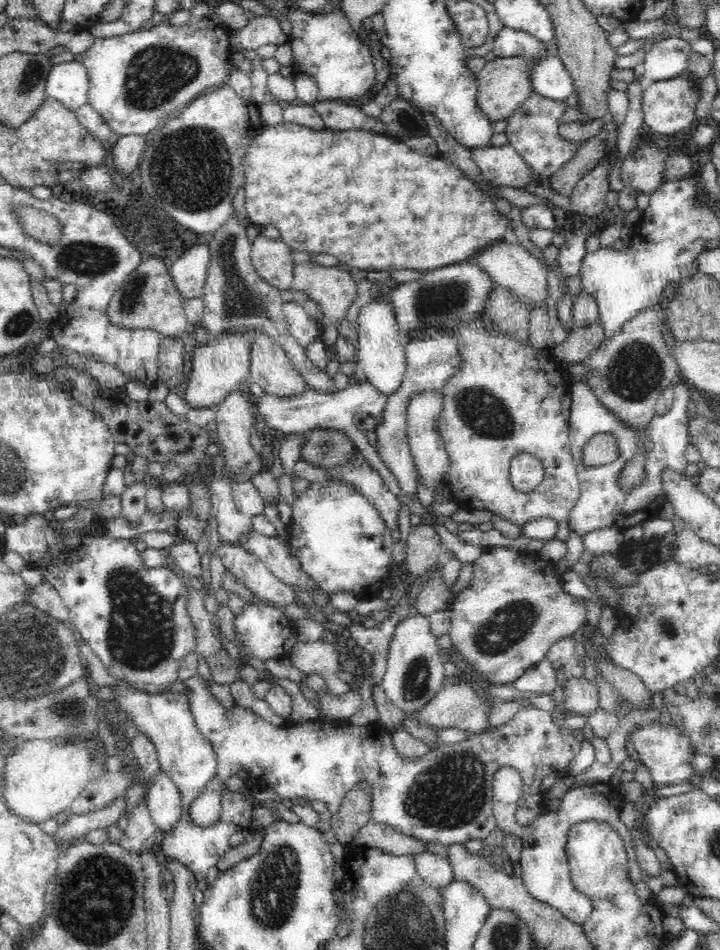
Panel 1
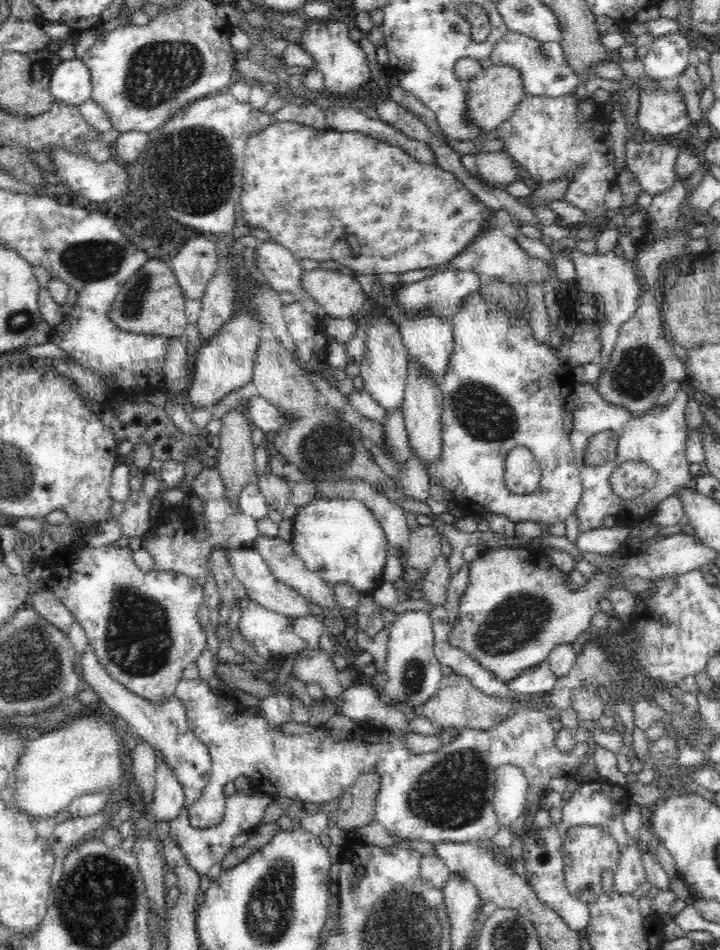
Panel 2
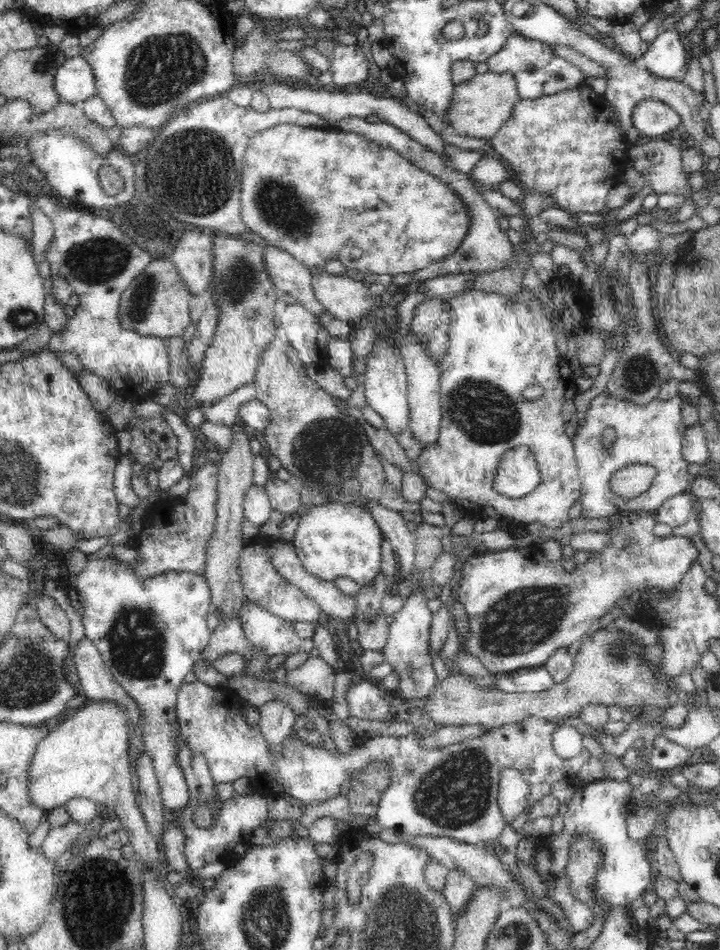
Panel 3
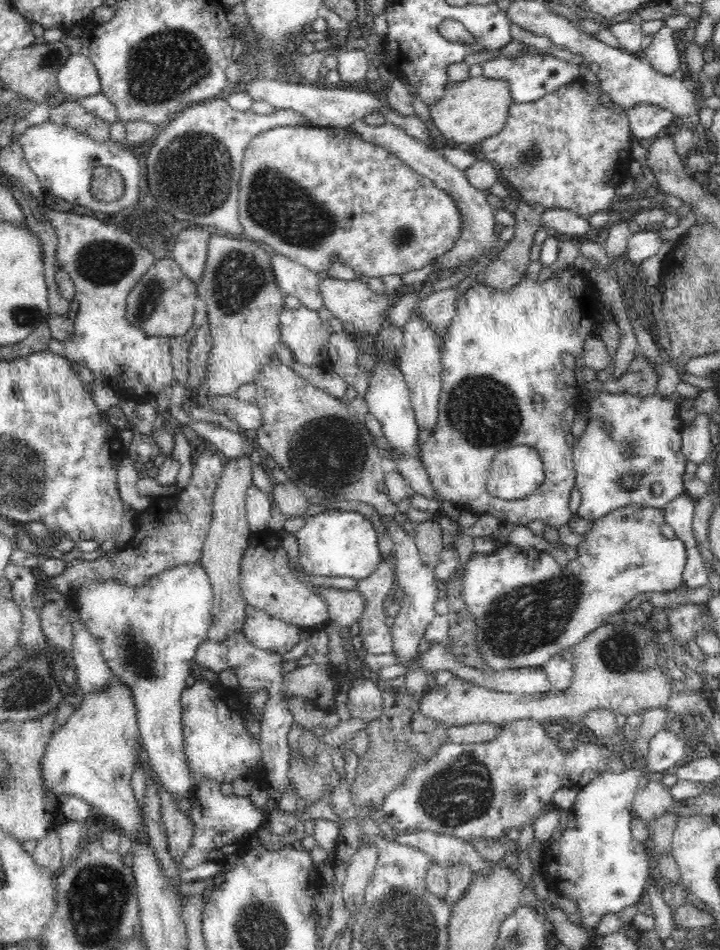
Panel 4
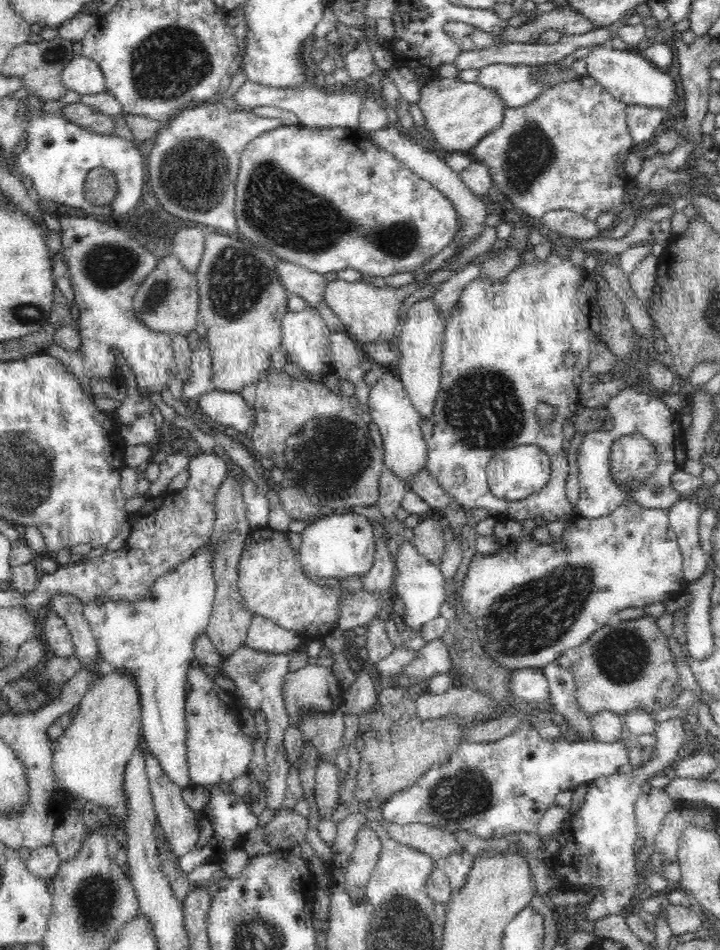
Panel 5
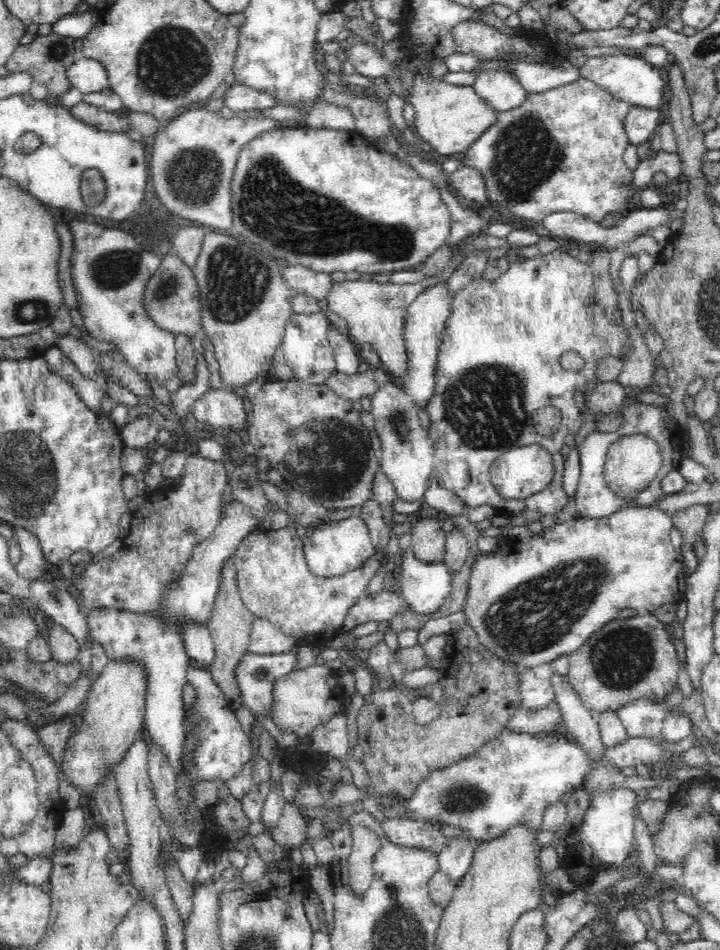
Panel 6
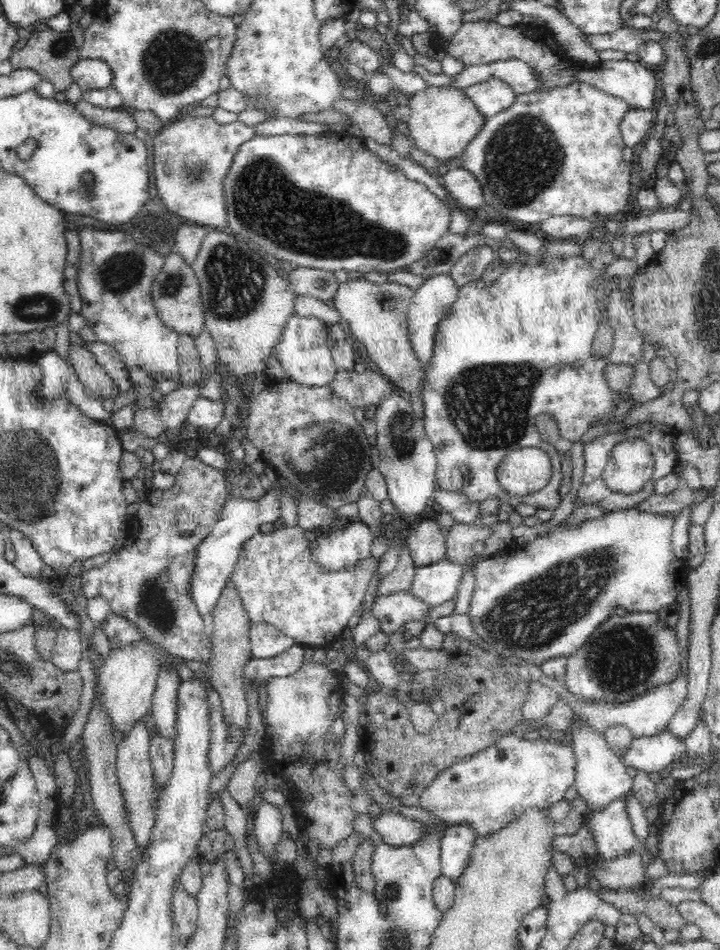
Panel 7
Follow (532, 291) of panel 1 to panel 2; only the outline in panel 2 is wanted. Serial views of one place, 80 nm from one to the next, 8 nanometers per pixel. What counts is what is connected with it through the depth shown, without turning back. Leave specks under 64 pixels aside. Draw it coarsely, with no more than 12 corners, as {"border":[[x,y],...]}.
{"border":[[490,226],[444,265],[399,273],[418,282],[444,267],[474,271],[489,282],[544,282],[546,260],[529,256]]}

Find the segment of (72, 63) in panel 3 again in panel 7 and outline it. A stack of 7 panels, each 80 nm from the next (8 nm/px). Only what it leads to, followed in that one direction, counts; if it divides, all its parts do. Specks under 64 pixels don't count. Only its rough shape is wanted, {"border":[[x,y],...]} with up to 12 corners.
{"border":[[80,58],[70,74],[82,92],[112,85],[110,65]]}

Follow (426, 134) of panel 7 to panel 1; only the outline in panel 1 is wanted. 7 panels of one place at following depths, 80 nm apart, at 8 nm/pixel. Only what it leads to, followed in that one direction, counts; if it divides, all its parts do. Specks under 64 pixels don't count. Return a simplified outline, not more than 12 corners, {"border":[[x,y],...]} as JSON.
{"border":[[547,57],[488,61],[476,74],[477,105],[492,123],[534,94],[533,66]]}

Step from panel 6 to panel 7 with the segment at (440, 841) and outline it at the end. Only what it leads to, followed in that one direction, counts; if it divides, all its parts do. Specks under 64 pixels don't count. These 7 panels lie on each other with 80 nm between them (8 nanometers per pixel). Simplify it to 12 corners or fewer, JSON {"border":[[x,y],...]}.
{"border":[[382,811],[372,828],[390,846],[410,847],[430,836],[426,826]]}

